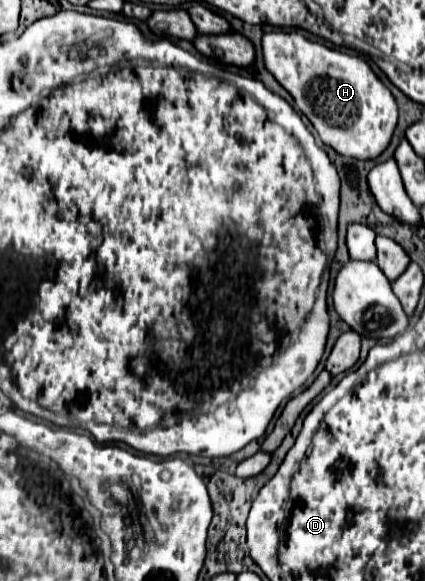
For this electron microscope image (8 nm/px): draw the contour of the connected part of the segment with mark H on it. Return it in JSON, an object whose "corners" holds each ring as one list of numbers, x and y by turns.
{"corners":[[296,30,265,33,262,54,268,72,292,94,298,110,312,122,322,142,338,154,368,160,380,156,390,144,398,108,392,92,362,58,312,42]]}

